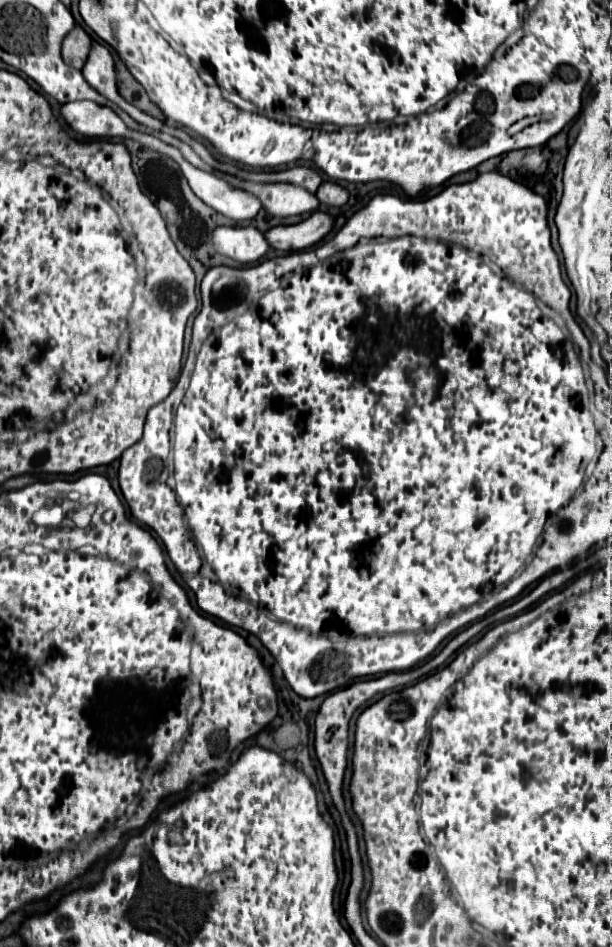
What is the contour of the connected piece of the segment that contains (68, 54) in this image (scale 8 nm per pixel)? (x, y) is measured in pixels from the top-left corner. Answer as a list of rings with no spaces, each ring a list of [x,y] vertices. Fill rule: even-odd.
[[[76,25],[76,29],[70,31],[62,43],[62,59],[74,69],[82,69],[90,51],[90,41],[90,35]]]

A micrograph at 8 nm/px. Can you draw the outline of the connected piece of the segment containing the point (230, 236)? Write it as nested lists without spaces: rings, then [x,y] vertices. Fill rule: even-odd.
[[[216,227],[212,241],[216,253],[242,265],[258,261],[268,251],[264,235],[254,227]]]

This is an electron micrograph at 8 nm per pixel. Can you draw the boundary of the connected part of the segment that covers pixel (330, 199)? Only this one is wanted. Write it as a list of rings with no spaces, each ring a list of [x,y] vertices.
[[[324,181],[320,185],[320,189],[316,191],[316,197],[322,205],[328,205],[328,207],[342,207],[346,201],[348,201],[348,191],[342,189],[340,185],[332,183],[332,181]]]

